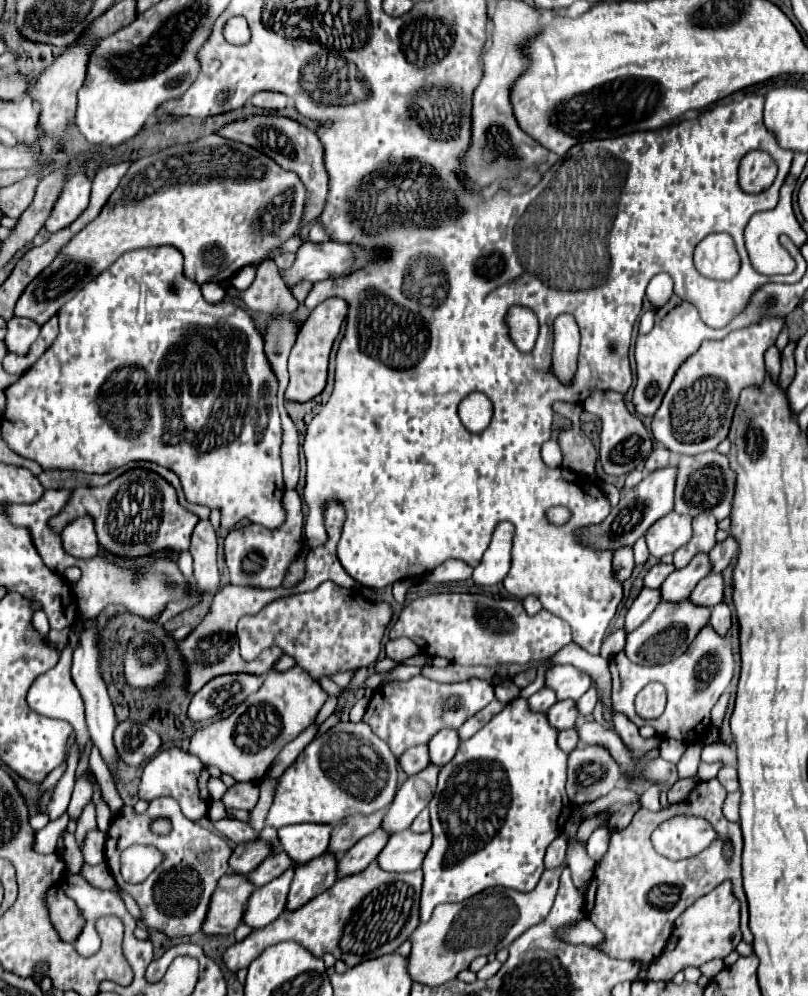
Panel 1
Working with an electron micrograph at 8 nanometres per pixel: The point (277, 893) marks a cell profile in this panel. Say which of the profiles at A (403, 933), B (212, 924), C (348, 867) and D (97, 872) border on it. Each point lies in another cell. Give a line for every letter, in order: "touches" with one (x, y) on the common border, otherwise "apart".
A: touches (269, 922)
B: touches (246, 904)
C: apart
D: apart

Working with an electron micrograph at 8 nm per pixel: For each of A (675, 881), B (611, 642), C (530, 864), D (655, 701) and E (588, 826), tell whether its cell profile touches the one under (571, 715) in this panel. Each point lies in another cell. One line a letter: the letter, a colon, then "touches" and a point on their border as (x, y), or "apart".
A: apart
B: apart
C: touches (550, 723)
D: apart
E: apart

